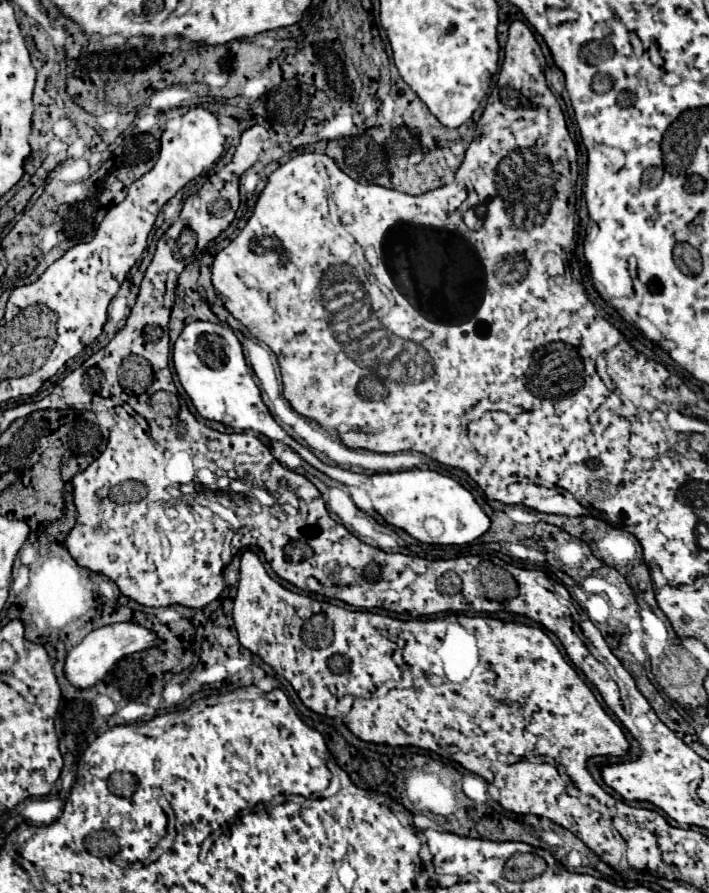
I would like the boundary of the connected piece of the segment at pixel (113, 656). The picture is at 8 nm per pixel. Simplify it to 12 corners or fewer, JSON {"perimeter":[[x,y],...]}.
{"perimeter":[[134,622],[92,630],[68,652],[70,684],[90,688],[122,656],[160,648]]}

